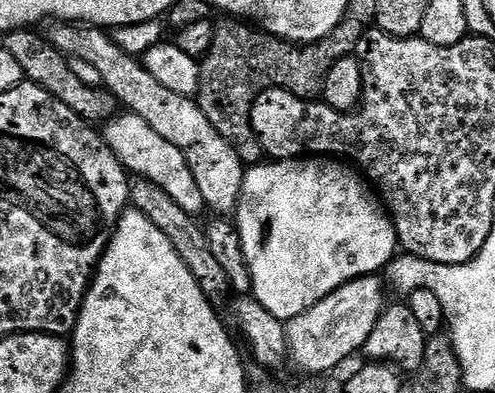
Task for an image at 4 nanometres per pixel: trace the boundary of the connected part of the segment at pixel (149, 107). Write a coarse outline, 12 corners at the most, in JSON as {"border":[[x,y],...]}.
{"border":[[103,27],[44,37],[119,107],[180,148],[206,210],[238,208],[247,167],[189,94],[164,88]]}

